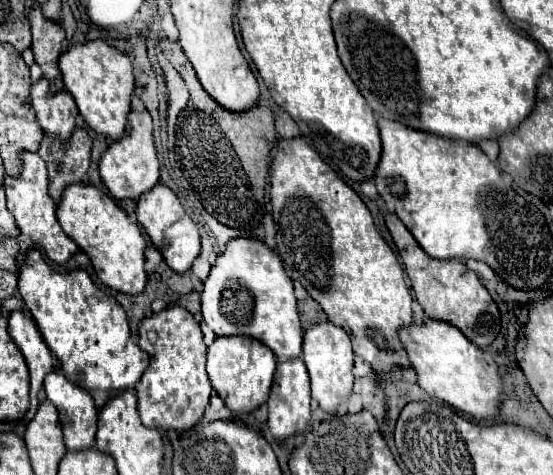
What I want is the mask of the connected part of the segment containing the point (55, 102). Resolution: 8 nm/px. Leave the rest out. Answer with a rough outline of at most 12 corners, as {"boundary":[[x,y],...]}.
{"boundary":[[42,78],[30,98],[44,134],[66,142],[78,108],[68,92],[50,94]]}

